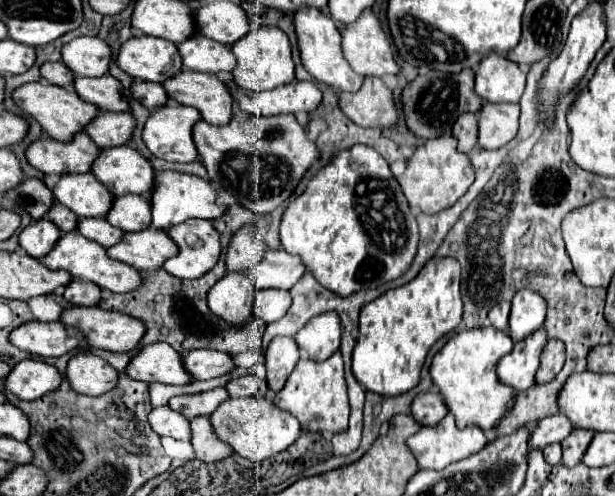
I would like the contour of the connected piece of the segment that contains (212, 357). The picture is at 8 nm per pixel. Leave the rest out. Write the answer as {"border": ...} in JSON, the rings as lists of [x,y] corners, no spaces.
{"border":[[[209,349],[185,353],[183,363],[185,363],[185,369],[193,375],[193,379],[215,379],[235,369],[231,355],[221,351],[209,351]]]}

